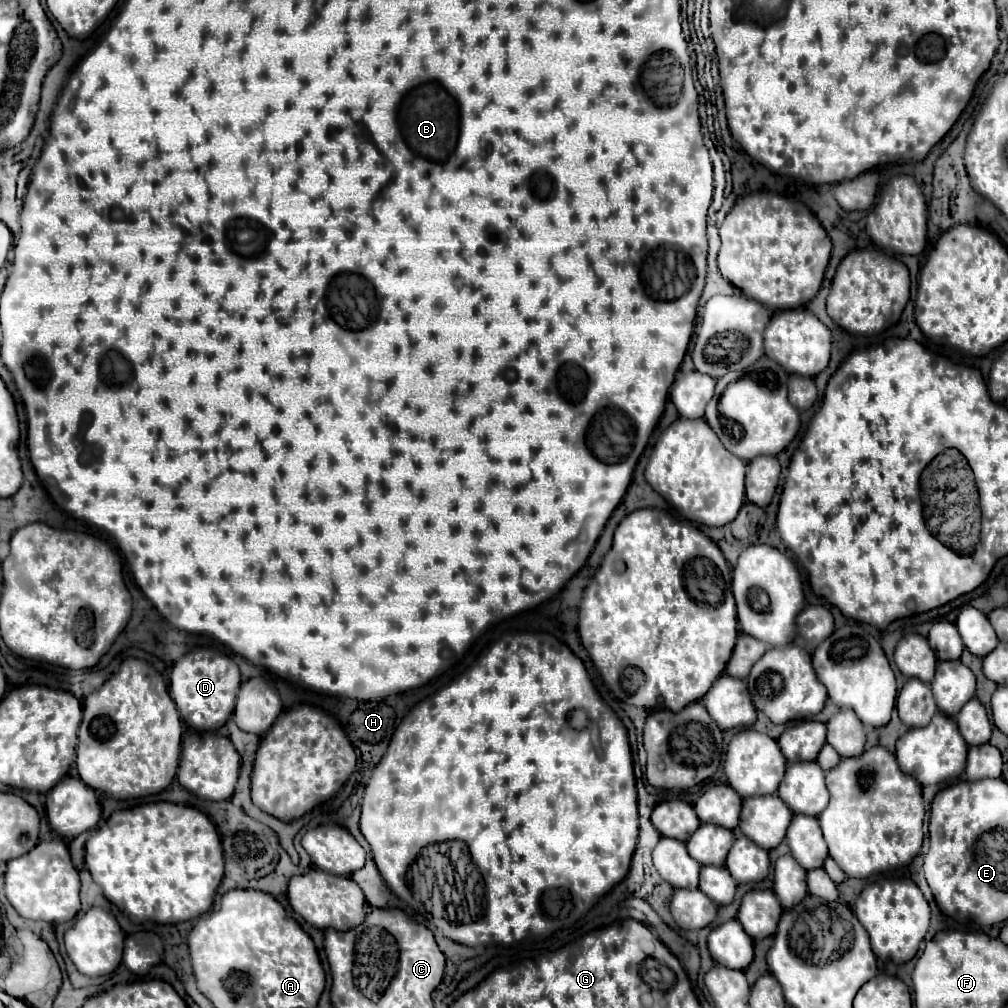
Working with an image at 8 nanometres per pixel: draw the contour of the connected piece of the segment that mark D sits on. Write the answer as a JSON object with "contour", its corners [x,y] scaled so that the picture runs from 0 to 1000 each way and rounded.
{"contour":[[[194,643],[185,647],[169,667],[169,690],[177,700],[181,714],[200,726],[212,726],[224,718],[232,706],[238,683],[238,665],[230,653],[210,643]]]}

